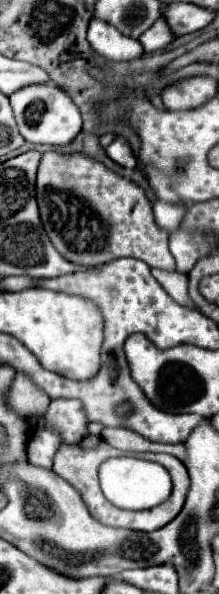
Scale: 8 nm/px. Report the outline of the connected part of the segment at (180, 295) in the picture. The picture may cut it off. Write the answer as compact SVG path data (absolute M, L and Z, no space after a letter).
M152 270L152 276L160 282L170 298L174 298L180 306L196 308L192 298L188 296L188 278L180 272L166 272L166 270Z

